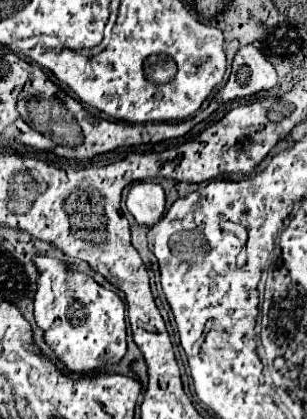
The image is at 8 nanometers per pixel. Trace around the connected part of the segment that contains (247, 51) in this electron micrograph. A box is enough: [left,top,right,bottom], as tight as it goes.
[213,45,277,111]

